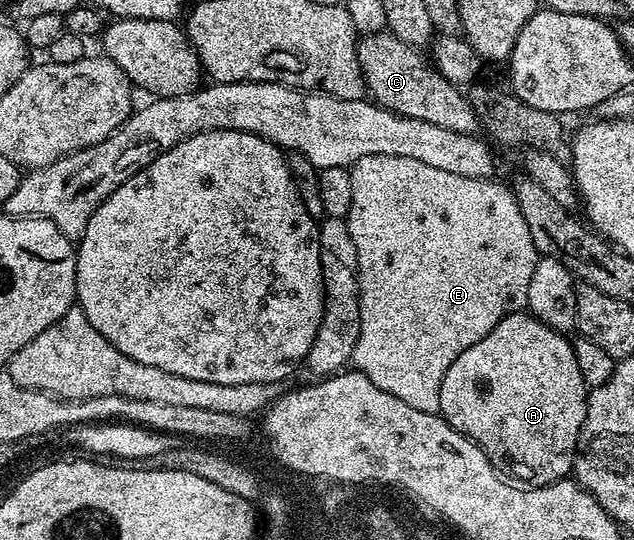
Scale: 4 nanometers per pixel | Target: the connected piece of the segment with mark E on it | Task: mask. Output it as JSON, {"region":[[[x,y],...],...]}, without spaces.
{"region":[[[366,155],[358,159],[350,166],[350,195],[352,202],[346,220],[356,252],[354,285],[360,288],[360,330],[352,351],[351,368],[366,375],[374,387],[382,387],[382,391],[390,391],[390,395],[402,399],[402,403],[418,411],[439,413],[440,388],[450,363],[454,363],[454,359],[458,359],[466,347],[474,347],[474,343],[478,343],[478,339],[488,334],[506,315],[519,313],[527,306],[530,275],[534,273],[538,260],[534,239],[530,239],[530,227],[526,227],[526,219],[522,219],[522,211],[518,211],[516,197],[507,184],[499,185],[496,179],[465,181],[446,171],[438,171],[438,167],[426,167],[426,163],[418,163],[418,159],[394,155]]]}

